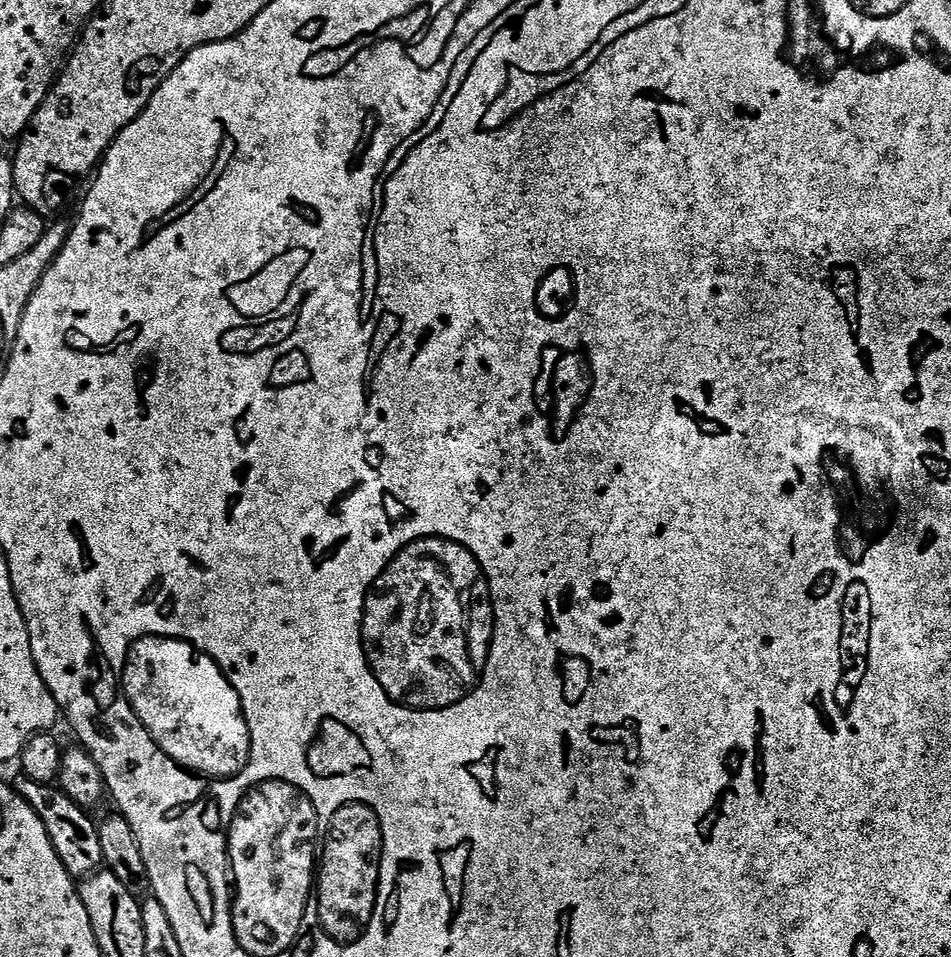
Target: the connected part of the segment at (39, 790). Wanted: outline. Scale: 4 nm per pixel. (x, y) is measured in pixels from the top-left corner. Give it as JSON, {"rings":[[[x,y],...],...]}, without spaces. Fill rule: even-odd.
{"rings":[[[27,778],[15,781],[14,787],[27,804],[35,810],[38,818],[46,826],[46,834],[50,834],[50,842],[58,854],[58,858],[66,866],[73,878],[87,878],[105,867],[102,854],[102,838],[97,821],[91,820],[89,813],[73,802],[59,787],[39,784]]]}

